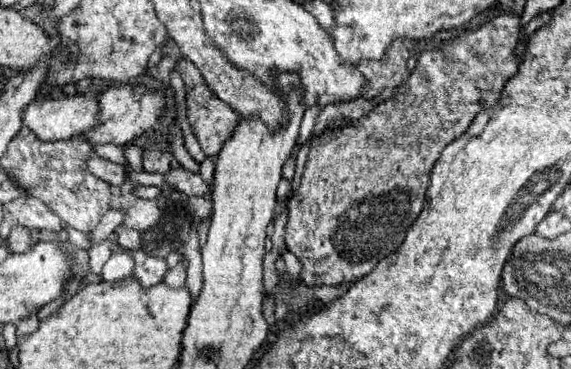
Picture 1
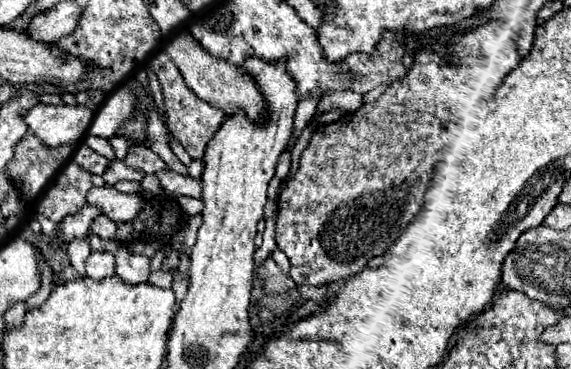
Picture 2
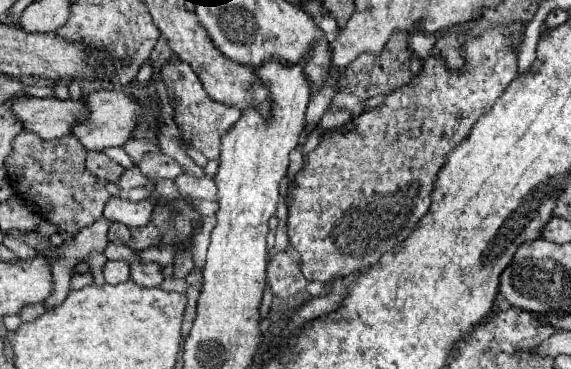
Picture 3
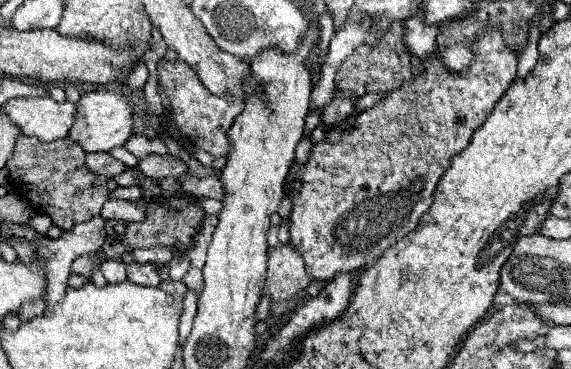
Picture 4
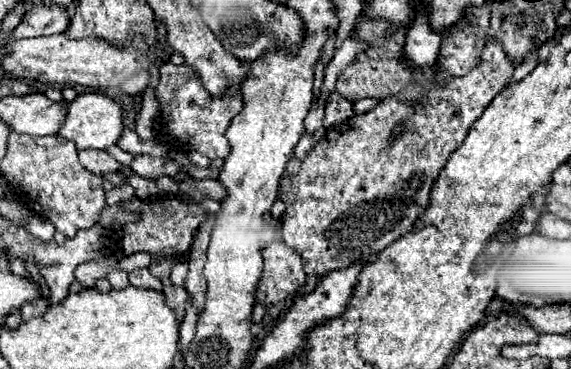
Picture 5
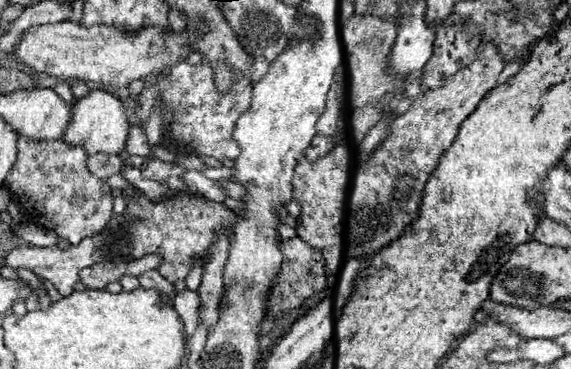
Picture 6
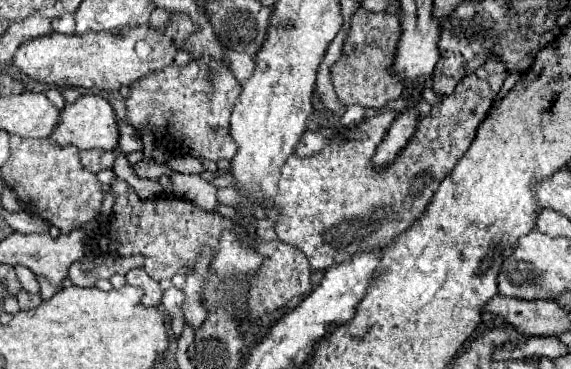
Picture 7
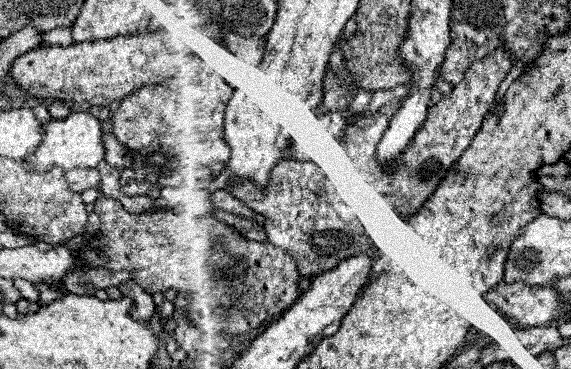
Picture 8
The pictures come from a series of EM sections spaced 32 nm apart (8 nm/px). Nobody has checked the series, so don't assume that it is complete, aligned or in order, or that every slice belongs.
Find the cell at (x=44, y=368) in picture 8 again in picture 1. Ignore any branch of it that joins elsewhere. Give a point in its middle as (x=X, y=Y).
(x=113, y=339)

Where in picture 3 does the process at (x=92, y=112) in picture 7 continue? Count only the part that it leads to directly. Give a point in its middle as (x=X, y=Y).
(x=113, y=114)

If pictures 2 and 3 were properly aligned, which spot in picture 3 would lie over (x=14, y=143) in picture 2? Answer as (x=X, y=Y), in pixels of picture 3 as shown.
(x=11, y=138)

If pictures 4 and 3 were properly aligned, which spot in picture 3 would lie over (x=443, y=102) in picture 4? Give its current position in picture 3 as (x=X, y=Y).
(x=442, y=101)

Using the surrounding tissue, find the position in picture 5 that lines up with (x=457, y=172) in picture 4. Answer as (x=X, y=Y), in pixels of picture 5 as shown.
(x=453, y=167)

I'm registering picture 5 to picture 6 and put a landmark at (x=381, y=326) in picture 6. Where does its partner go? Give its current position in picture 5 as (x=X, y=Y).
(x=388, y=321)

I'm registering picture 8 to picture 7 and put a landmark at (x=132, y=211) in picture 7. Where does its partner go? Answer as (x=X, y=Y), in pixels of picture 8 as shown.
(x=122, y=227)

